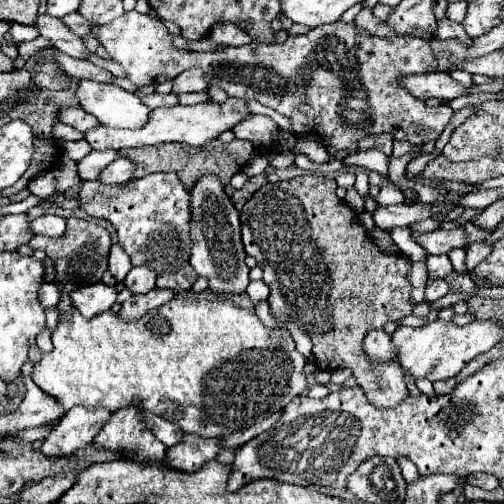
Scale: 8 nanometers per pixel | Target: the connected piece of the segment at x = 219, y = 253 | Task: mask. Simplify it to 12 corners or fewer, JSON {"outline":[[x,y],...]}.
{"outline":[[212,173],[190,189],[190,265],[244,293],[240,213]]}

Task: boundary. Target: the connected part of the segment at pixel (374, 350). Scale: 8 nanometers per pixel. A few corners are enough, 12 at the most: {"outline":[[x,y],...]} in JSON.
{"outline":[[384,329],[364,339],[366,355],[376,361],[396,357],[396,345]]}

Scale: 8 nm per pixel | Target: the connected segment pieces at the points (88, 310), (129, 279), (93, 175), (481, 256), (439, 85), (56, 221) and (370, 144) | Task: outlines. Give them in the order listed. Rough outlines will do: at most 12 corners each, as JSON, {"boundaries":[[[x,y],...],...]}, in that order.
{"boundaries":[[[106,283],[72,291],[84,317],[108,311],[118,289]],[[148,265],[132,267],[124,285],[132,293],[156,287],[156,271]],[[114,149],[90,151],[78,173],[84,181],[98,179],[102,169],[120,157]],[[472,243],[466,251],[466,267],[474,269],[492,251],[492,243]],[[450,73],[402,77],[418,99],[452,101],[468,93]],[[40,215],[30,223],[34,233],[60,237],[66,219],[58,215]],[[370,135],[360,141],[360,149],[378,149],[392,155],[392,135]]]}

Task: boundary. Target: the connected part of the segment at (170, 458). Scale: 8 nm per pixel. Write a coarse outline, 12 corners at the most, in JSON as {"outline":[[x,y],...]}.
{"outline":[[190,433],[166,451],[166,465],[200,469],[216,459],[220,437]]}

